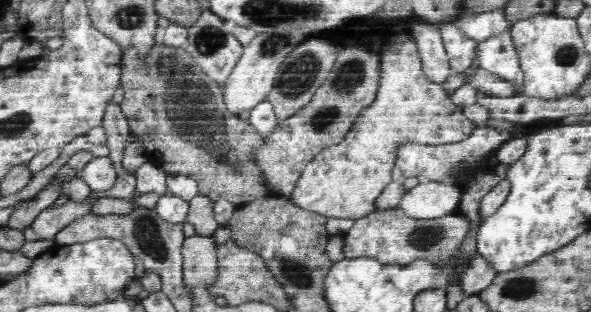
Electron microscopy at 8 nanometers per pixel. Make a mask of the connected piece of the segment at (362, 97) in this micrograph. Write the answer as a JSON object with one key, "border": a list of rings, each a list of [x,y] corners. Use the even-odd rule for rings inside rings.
{"border":[[[366,46],[340,48],[332,72],[313,94],[312,100],[290,118],[278,122],[263,143],[252,148],[251,156],[261,170],[261,180],[269,196],[290,198],[307,164],[324,149],[347,137],[354,120],[374,102],[380,72],[378,53]]]}

